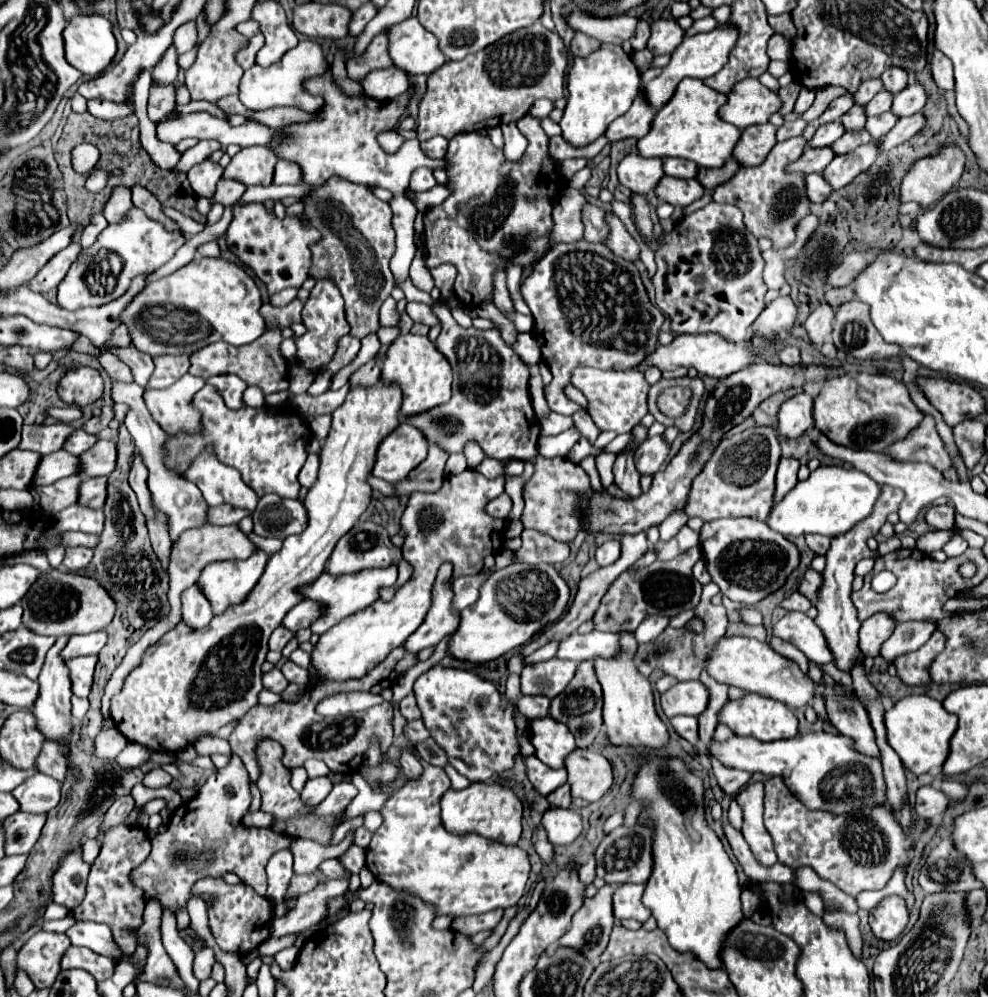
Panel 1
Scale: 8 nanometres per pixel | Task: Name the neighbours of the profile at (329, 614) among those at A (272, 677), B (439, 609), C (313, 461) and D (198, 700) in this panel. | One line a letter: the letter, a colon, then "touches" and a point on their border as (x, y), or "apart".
A: apart
B: apart
C: apart
D: touches (304, 584)

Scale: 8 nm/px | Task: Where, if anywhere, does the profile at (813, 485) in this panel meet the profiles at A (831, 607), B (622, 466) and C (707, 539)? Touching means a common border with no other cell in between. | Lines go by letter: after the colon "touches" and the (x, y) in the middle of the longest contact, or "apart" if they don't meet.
A: touches (863, 517)
B: apart
C: touches (775, 531)

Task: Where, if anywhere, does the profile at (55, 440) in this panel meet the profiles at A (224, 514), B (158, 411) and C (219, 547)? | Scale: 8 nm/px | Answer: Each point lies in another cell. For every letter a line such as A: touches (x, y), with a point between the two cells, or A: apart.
A: apart
B: apart
C: apart

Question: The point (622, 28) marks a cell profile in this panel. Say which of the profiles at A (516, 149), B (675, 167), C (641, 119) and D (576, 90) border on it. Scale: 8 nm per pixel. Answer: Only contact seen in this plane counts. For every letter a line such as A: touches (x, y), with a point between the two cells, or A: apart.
A: apart
B: apart
C: apart
D: touches (610, 43)

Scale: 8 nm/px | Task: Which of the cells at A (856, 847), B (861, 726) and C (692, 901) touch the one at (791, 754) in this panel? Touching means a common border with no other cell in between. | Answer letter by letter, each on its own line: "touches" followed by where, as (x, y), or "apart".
A: touches (820, 809)
B: touches (854, 749)
C: apart

